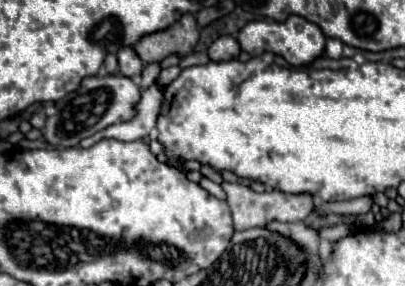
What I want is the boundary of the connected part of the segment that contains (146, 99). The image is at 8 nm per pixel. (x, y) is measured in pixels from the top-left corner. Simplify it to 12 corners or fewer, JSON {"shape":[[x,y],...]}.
{"shape":[[157,84],[141,90],[131,120],[85,138],[89,148],[103,138],[143,140],[155,128],[161,102]]}

